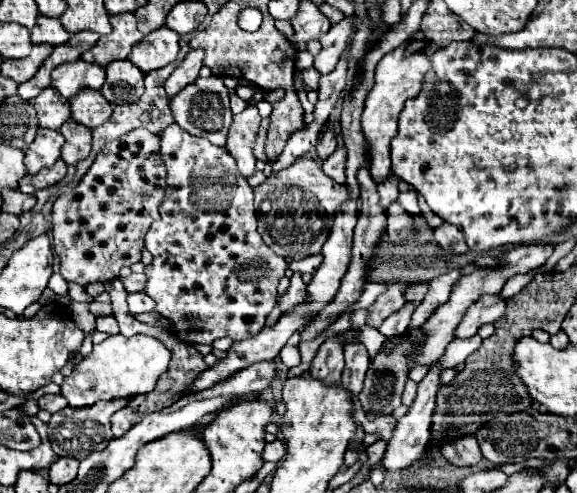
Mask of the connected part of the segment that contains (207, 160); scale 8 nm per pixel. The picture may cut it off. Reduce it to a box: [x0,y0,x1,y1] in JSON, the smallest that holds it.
[144,124,288,344]

